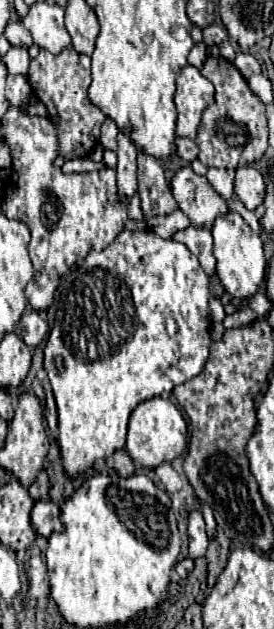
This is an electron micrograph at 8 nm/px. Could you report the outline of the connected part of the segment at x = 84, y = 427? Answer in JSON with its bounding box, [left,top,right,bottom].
[45,230,211,476]

